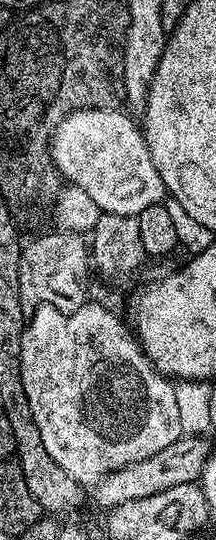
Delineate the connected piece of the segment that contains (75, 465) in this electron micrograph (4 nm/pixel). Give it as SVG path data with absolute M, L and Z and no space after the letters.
M88 300L77 311L72 313L58 313L51 305L34 306L29 320L24 324L23 334L19 340L19 366L21 367L21 383L25 387L25 399L29 399L29 411L33 411L33 423L37 423L37 431L41 431L41 443L45 443L45 451L49 451L49 459L65 471L80 486L91 487L98 483L105 475L125 467L129 463L137 463L141 459L149 459L149 455L157 455L169 443L179 440L181 436L181 418L177 412L177 395L175 385L163 374L151 366L151 360L143 354L138 340L133 336L132 330L123 326L123 321L111 309L106 309L97 302Z

